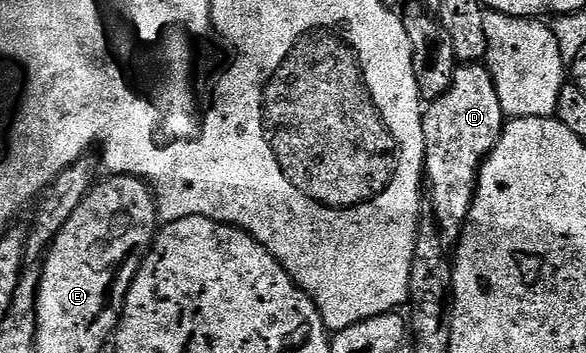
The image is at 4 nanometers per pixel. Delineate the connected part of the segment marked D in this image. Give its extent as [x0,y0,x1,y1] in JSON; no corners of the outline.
[422,62,504,242]

